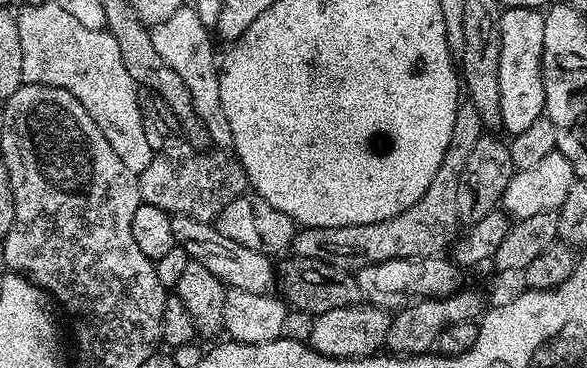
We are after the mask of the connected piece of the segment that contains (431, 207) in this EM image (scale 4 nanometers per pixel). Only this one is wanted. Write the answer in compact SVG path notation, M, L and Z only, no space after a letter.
M470 100L460 101L457 108L457 120L453 120L453 136L449 136L449 148L441 160L441 168L437 168L437 176L429 180L429 188L405 212L393 216L389 220L381 220L373 224L353 224L352 226L304 226L296 233L293 250L298 257L309 260L321 260L330 266L336 266L342 270L358 272L363 266L369 264L381 264L385 260L397 260L398 258L433 258L444 253L443 250L454 243L461 230L459 221L459 205L457 204L457 188L461 184L461 172L465 172L465 164L473 153L477 140L485 137L485 127L481 120L481 112Z

